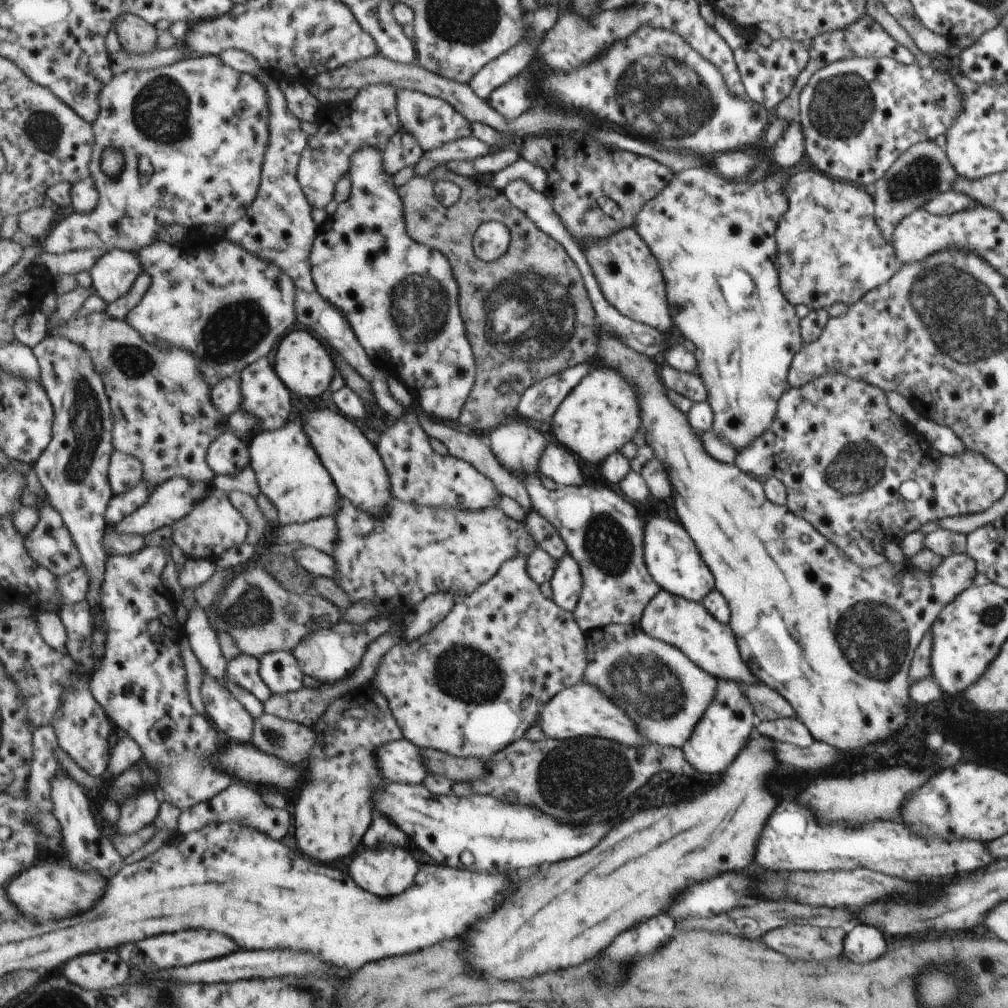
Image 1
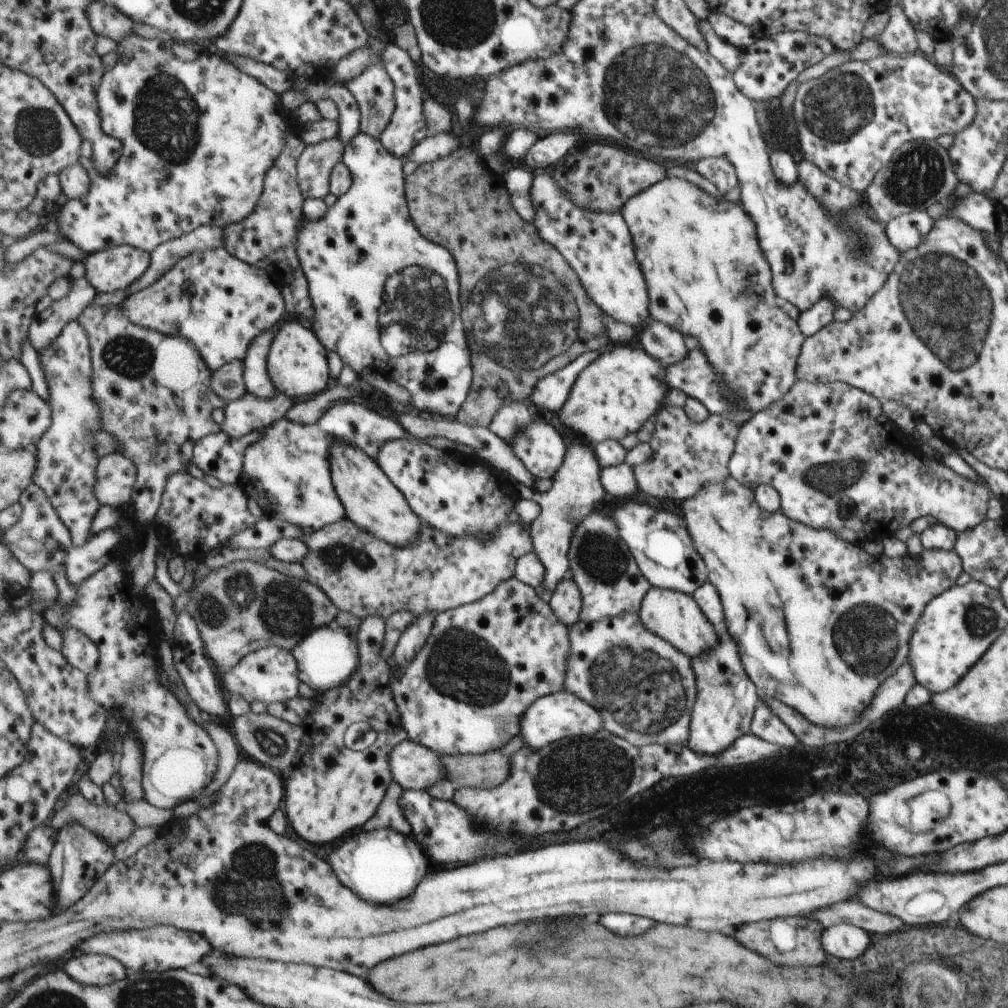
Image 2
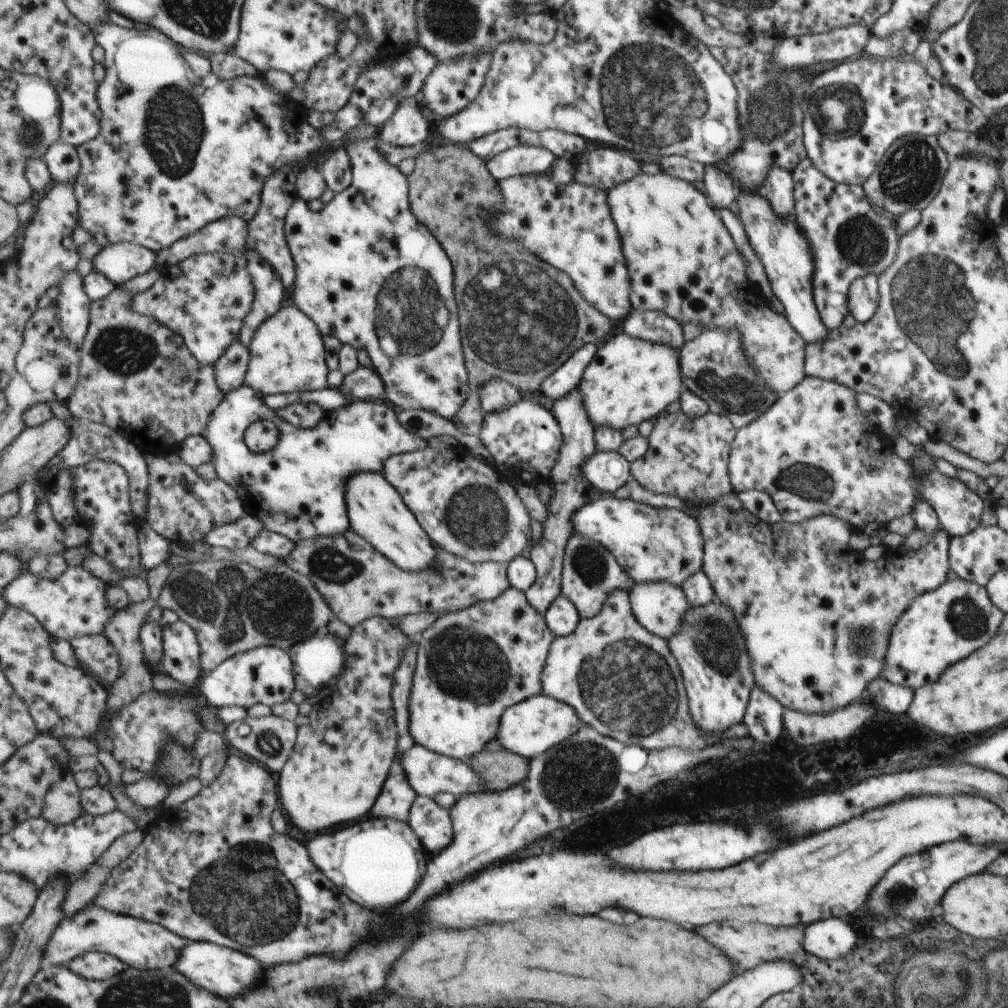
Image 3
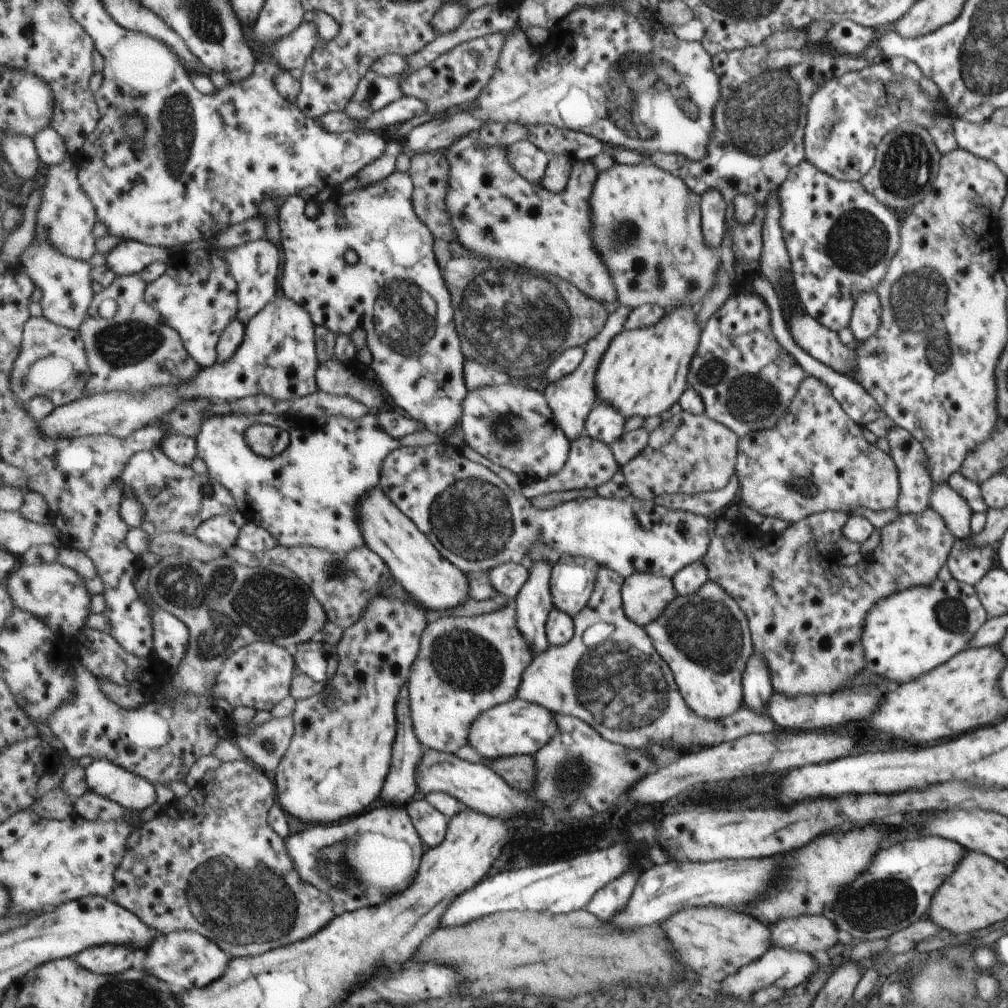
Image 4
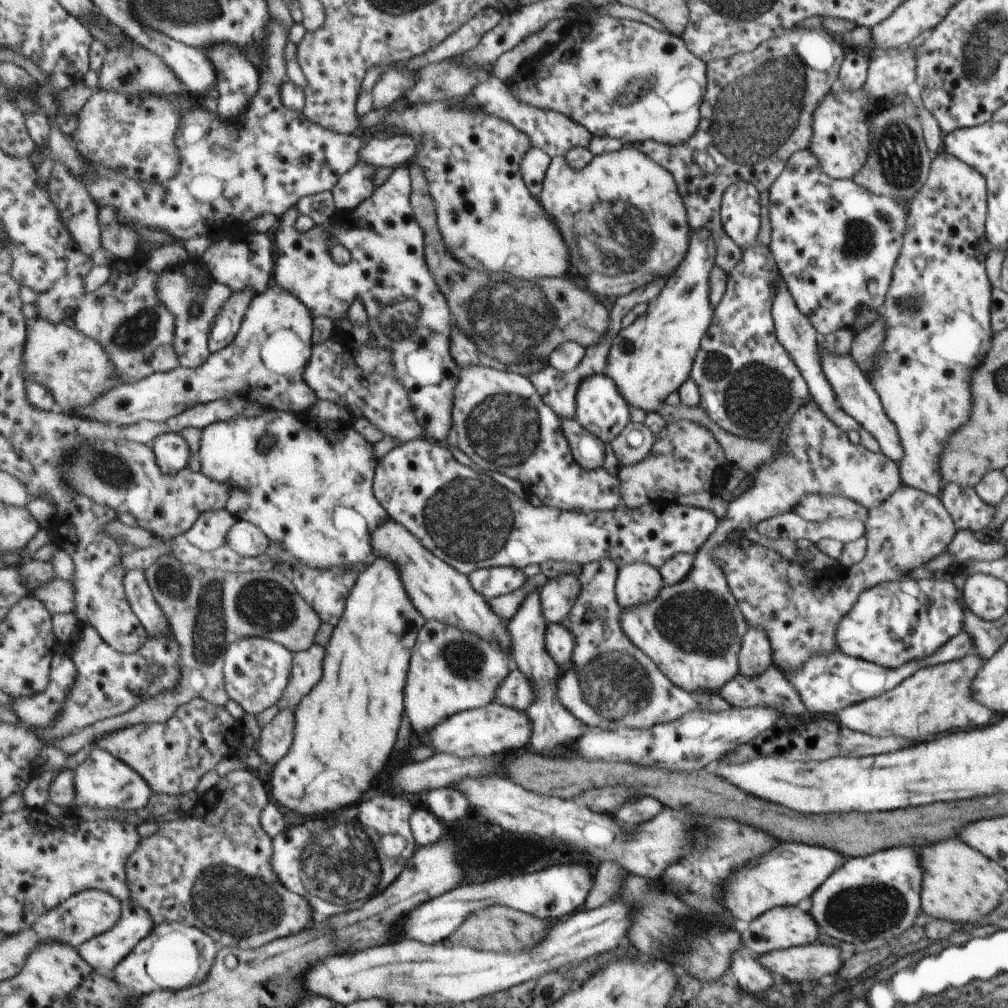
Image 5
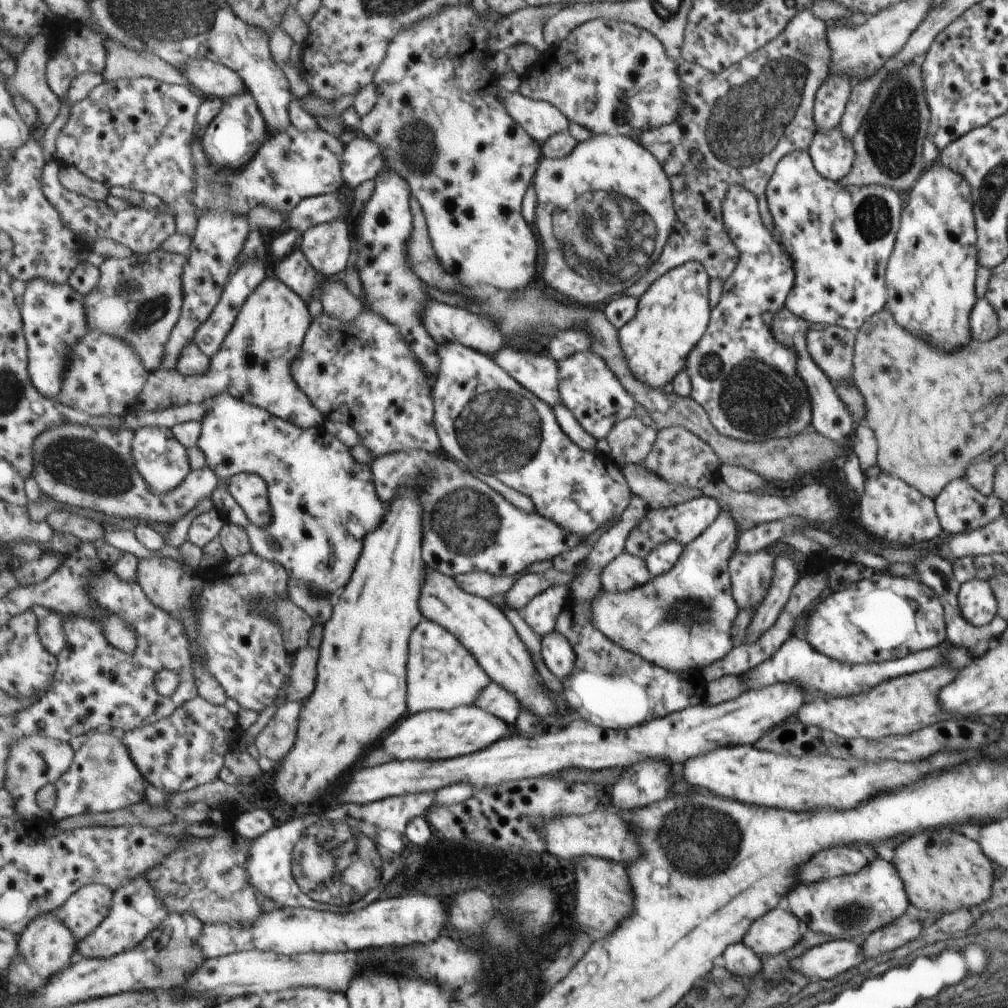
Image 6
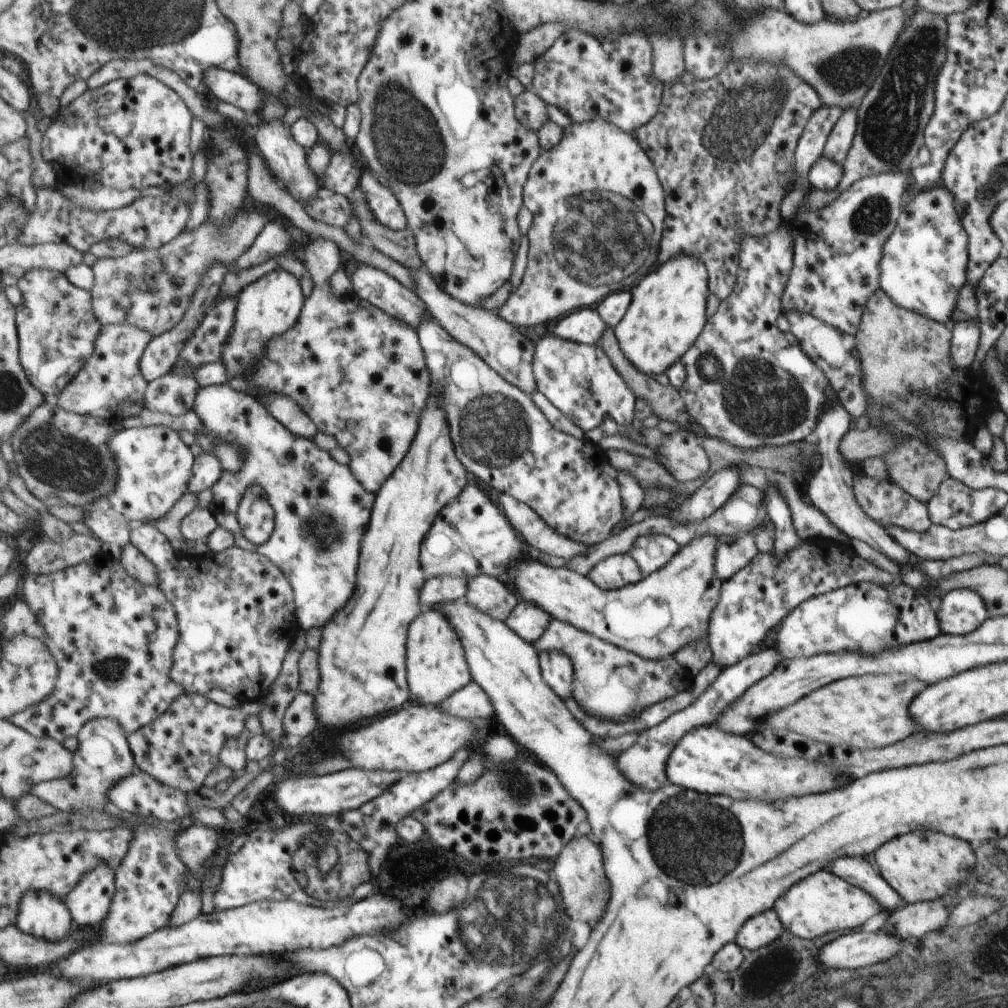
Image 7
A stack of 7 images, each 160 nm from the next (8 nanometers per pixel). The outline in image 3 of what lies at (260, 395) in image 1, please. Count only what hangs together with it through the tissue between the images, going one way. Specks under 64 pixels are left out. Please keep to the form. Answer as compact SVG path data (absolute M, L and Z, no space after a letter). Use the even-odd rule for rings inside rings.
M247 250L244 254L248 258L248 269L256 286L254 310L246 318L240 334L241 342L250 348L256 332L269 317L276 315L285 306L287 296L281 277L271 264L257 251Z

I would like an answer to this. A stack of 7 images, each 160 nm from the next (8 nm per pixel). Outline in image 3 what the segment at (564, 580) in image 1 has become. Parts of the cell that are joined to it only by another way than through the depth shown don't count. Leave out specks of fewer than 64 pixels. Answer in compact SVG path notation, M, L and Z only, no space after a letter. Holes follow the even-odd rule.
M563 594L555 599L555 602L549 607L545 615L548 625L557 638L575 632L578 624L583 619L578 611L578 606Z

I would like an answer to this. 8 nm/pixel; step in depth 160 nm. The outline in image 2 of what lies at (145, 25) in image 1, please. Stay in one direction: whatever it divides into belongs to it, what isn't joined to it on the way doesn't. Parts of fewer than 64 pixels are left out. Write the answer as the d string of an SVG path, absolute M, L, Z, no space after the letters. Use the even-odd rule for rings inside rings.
M94 1L88 13L97 34L109 37L118 44L134 34L133 28L136 22L113 5Z

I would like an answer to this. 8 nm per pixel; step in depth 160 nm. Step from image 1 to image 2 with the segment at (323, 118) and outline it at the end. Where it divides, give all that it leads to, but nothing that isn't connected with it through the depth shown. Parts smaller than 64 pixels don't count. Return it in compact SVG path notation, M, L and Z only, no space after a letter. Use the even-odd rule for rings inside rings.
M374 64L345 86L358 103L359 132L379 139L397 110L396 84L389 71ZM339 137L306 146L298 162L298 181L306 199L322 199L331 193L330 178L344 153Z

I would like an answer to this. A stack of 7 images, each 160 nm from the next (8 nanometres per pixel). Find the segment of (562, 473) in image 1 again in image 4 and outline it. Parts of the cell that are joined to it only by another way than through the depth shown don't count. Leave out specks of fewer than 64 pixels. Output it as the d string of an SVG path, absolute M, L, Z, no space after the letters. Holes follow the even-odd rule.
M521 384L470 391L462 414L466 444L495 464L516 472L524 485L545 480L567 464L572 442L556 422L545 394Z

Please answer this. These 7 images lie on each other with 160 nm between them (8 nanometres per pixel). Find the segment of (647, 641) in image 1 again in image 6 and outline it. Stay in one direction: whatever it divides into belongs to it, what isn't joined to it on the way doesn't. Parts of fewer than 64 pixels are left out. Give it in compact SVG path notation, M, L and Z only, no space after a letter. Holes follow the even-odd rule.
M632 496L630 504L620 514L619 522L601 533L588 556L579 562L578 575L569 585L571 602L567 604L556 625L556 629L571 641L577 655L574 672L561 681L568 704L579 718L603 726L604 729L629 729L703 703L703 697L693 696L692 685L681 679L679 673L655 666L639 655L621 648L592 622L592 606L602 590L602 570L618 554L624 552L623 547L630 530L641 520L646 510L646 502ZM495 681L487 686L475 704L491 711L494 715L499 715L511 724L515 724L522 713L520 698Z

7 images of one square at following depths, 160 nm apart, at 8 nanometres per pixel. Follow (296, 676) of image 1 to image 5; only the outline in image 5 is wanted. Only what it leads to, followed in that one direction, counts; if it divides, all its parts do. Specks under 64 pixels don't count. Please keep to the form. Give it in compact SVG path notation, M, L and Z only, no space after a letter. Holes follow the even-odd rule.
M265 637L244 638L234 642L226 652L224 674L226 691L245 712L259 714L269 706L275 706L282 700L290 684L294 670L294 651Z

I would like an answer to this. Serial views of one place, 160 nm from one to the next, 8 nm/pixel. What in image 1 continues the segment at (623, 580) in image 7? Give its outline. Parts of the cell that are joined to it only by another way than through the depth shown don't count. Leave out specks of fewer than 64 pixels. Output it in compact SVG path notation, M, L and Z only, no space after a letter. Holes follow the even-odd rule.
M660 590L646 605L639 626L651 638L678 647L692 663L696 663L716 679L736 682L744 687L754 681L758 682L741 657L735 634L730 626L717 622L702 603L694 603Z

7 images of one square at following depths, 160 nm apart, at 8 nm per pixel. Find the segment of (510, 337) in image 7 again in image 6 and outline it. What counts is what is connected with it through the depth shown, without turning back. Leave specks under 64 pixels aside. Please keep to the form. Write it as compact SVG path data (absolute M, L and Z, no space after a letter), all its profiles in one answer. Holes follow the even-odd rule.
M504 346L491 358L552 407L564 405L560 395L558 362L547 352L533 356L530 352Z

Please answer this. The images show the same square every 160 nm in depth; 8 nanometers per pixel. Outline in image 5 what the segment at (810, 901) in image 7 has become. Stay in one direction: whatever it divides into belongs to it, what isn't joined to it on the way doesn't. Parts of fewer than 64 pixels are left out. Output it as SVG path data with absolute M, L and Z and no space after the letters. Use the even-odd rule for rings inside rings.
M911 846L881 850L865 858L851 858L813 892L809 914L818 924L818 930L835 940L857 944L879 938L888 943L892 938L903 934L915 922L917 911L921 909L919 892L923 874L924 868L920 865L918 850Z

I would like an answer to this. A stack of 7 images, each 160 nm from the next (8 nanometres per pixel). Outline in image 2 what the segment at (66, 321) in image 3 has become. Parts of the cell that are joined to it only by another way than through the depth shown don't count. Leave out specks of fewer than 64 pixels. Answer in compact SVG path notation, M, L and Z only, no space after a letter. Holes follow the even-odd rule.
M74 320L51 346L45 346L38 353L50 394L52 425L34 448L38 457L34 482L45 489L55 510L70 528L74 546L82 547L95 536L92 526L101 508L96 495L96 471L101 458L94 437L102 430L102 410L94 397L90 338L83 325Z

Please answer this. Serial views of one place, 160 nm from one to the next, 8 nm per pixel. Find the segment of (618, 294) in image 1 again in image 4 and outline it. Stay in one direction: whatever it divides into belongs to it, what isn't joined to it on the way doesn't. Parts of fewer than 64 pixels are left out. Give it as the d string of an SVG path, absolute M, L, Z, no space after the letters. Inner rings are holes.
M471 134L445 151L450 160L451 170L447 202L463 246L480 258L498 258L504 265L525 267L537 275L561 277L599 302L612 304L617 301L611 275L601 259L594 239L594 212L591 199L599 172L593 161L573 162L574 170L570 184L563 192L554 193L523 178L523 175L519 174L507 160L507 147L502 145L485 150L478 147L477 141L477 136Z

